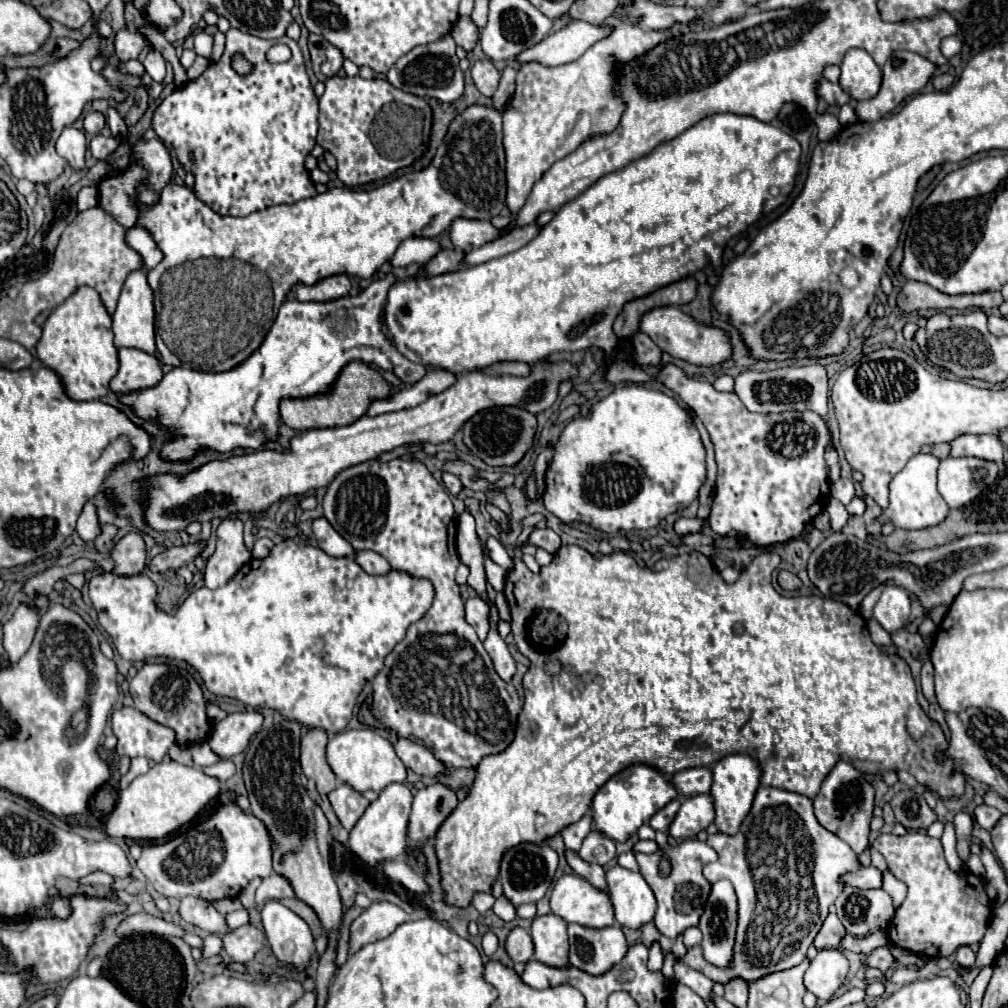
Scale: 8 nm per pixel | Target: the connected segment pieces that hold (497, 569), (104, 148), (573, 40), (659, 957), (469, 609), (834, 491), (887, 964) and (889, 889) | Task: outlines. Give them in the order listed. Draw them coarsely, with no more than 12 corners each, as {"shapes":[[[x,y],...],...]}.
{"shapes":[[[485,558],[487,580],[497,592],[504,590],[506,572]],[[93,136],[89,148],[95,160],[107,160],[117,150],[115,136]],[[581,20],[547,36],[519,62],[559,66],[577,60],[611,28]],[[659,944],[649,950],[647,968],[659,972],[663,966],[663,954]],[[479,596],[465,602],[465,620],[485,640],[489,608]],[[849,478],[831,482],[831,496],[841,504],[855,498],[855,486]],[[887,948],[865,956],[865,966],[887,972],[895,960]],[[883,872],[883,890],[899,908],[907,888],[891,872]]]}

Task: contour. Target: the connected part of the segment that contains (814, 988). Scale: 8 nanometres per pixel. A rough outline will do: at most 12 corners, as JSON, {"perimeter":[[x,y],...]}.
{"perimeter":[[821,948],[805,986],[829,1000],[845,982],[849,962],[839,948]]}

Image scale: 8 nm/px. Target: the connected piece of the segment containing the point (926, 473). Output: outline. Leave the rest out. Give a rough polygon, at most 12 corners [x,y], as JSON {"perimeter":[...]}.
{"perimeter":[[913,456],[891,480],[881,522],[919,530],[945,520],[939,458]]}

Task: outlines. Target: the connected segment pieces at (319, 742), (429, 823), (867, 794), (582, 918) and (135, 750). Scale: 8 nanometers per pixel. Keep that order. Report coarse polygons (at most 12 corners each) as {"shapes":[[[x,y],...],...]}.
{"shapes":[[[325,730],[301,738],[301,768],[317,782],[319,794],[337,788],[325,760]],[[441,782],[415,794],[409,840],[425,872],[419,846],[435,836],[459,800]],[[839,762],[813,800],[823,828],[867,848],[873,788]],[[563,874],[549,898],[565,922],[615,924],[611,898],[579,874]],[[141,714],[111,716],[117,754],[161,762],[175,732]]]}

